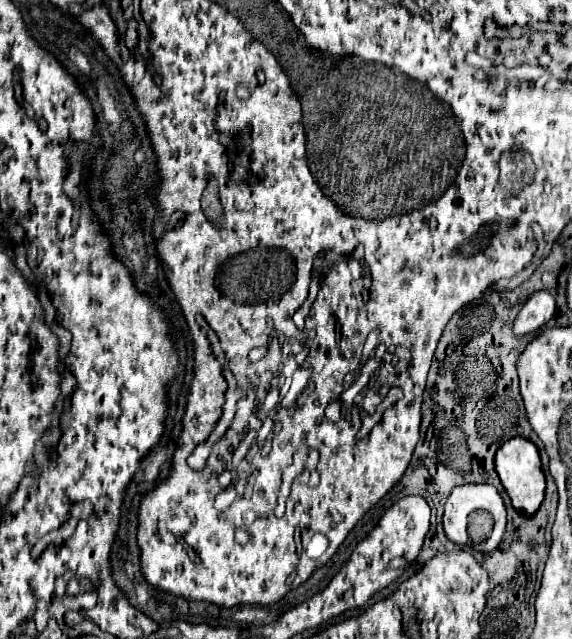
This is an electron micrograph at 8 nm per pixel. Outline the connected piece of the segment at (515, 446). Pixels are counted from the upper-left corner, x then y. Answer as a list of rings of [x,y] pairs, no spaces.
[[[512,438],[496,452],[494,464],[496,464],[496,474],[502,482],[502,486],[506,488],[516,512],[522,512],[526,516],[536,514],[536,510],[540,508],[540,504],[544,500],[544,488],[546,488],[538,448],[526,438]]]

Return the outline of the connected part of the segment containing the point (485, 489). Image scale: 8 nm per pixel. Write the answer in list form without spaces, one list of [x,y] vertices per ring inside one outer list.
[[[464,484],[464,486],[456,486],[452,490],[452,494],[446,500],[446,510],[444,510],[444,532],[446,532],[446,538],[452,540],[458,546],[468,546],[470,538],[466,534],[466,520],[468,520],[468,516],[474,510],[486,510],[494,518],[492,536],[482,546],[482,554],[490,554],[490,552],[494,552],[498,548],[498,544],[500,544],[500,540],[504,536],[504,530],[506,530],[506,508],[504,508],[504,502],[502,502],[498,490],[494,486],[490,486],[490,484]]]

